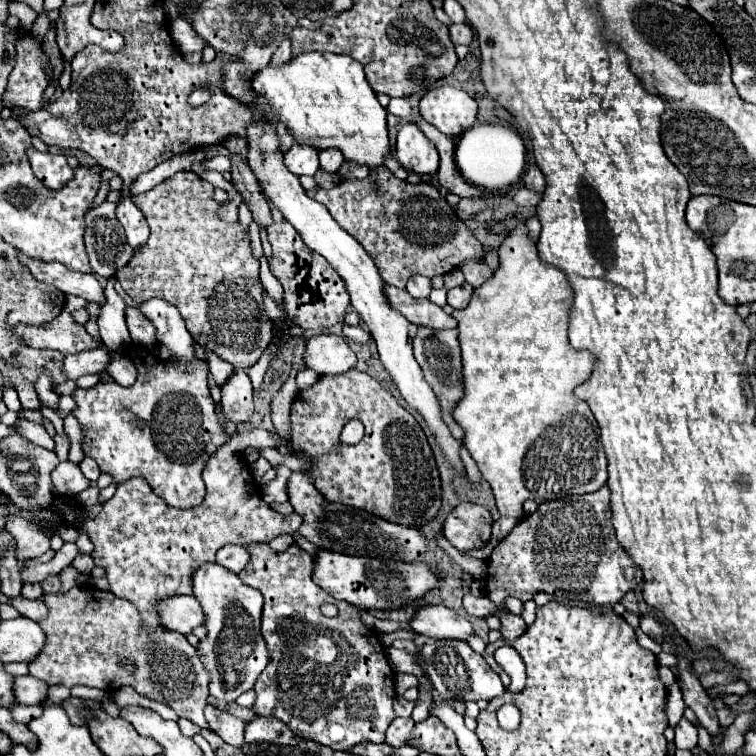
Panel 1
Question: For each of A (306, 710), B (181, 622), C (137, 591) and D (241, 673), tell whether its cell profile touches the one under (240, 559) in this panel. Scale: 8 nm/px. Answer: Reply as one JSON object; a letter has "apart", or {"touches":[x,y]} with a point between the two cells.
{"A":{"touches":[247,561]},"B":"apart","C":{"touches":[225,545]},"D":{"touches":[225,568]}}

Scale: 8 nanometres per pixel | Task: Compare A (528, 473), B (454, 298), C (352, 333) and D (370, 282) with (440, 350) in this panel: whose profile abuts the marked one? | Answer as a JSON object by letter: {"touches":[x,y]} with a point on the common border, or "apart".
{"A":{"touches":[457,404]},"B":"apart","C":"apart","D":{"touches":[436,399]}}

